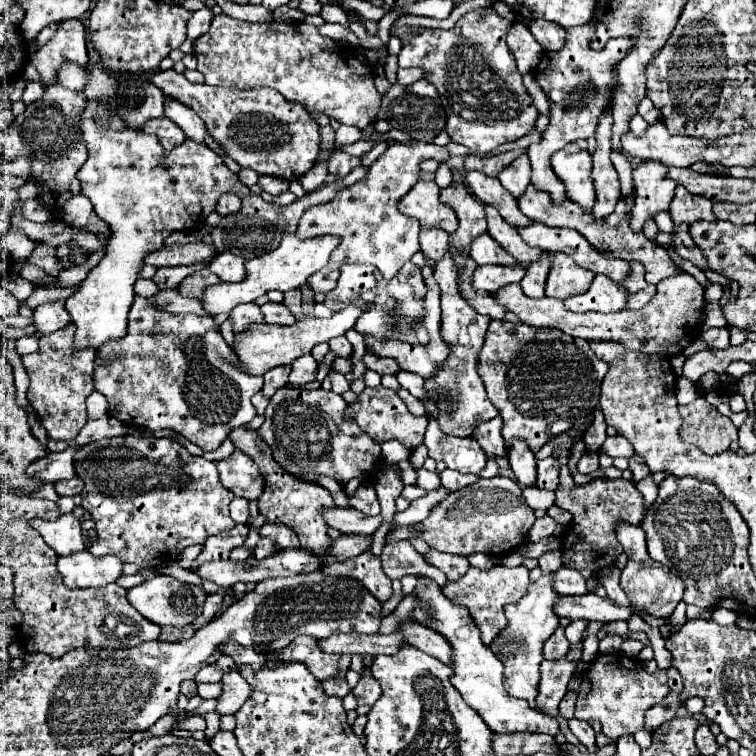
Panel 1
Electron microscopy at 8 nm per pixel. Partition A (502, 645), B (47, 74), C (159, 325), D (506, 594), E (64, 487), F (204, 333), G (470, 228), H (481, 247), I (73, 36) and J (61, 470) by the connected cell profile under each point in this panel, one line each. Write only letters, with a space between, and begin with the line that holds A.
A
B I
C F
D
E
G
H
J

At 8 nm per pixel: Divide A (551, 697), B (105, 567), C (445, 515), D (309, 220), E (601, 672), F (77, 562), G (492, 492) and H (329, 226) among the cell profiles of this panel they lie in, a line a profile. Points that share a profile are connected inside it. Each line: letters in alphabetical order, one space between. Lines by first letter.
A
B F
C G
D H
E

